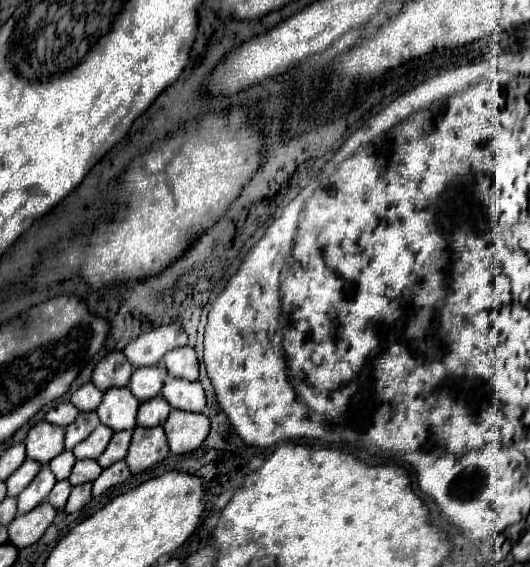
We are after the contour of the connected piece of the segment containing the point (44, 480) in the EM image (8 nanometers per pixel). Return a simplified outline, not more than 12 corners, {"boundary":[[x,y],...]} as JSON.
{"boundary":[[42,465],[38,477],[18,495],[18,513],[44,503],[56,479]]}

